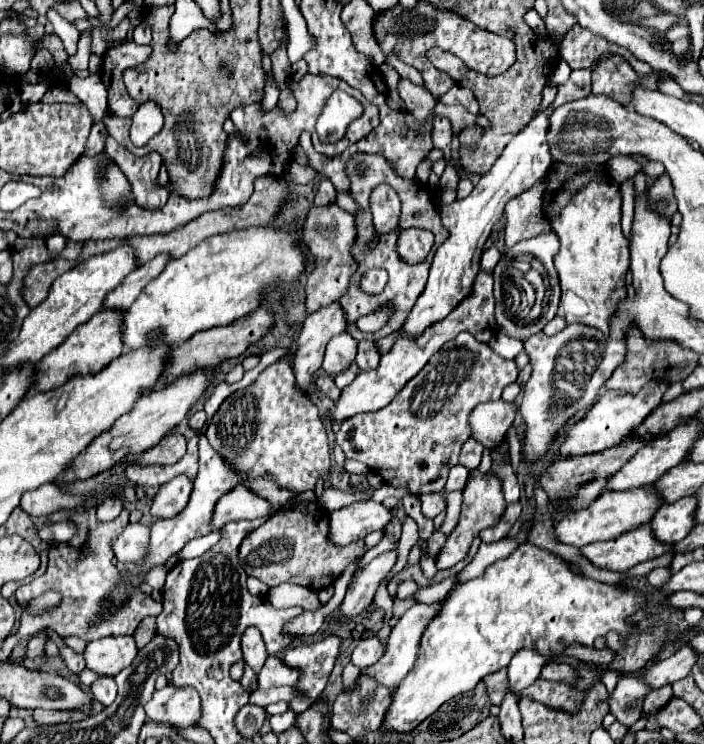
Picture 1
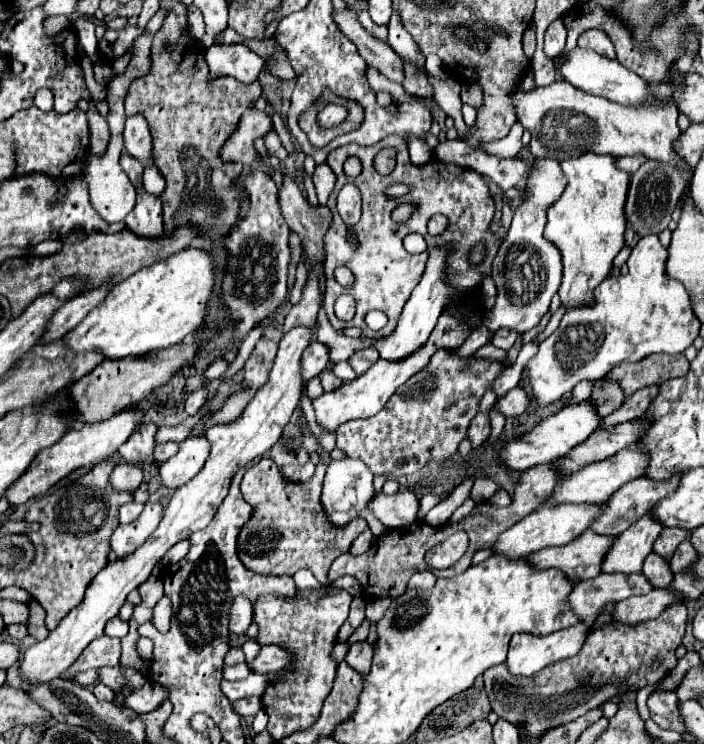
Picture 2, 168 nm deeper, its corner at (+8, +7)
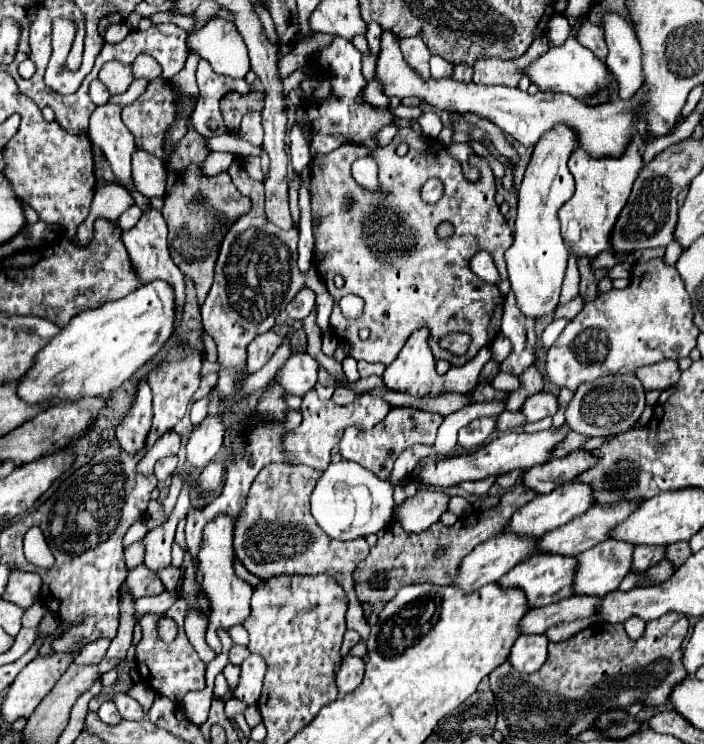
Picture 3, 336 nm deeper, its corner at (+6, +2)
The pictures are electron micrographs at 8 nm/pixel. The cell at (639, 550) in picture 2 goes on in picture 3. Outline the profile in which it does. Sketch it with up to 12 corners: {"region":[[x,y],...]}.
{"region":[[629,542],[577,554],[573,594],[605,596],[629,572]]}

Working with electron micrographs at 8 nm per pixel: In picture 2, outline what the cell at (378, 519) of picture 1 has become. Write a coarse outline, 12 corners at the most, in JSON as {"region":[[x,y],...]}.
{"region":[[413,491],[377,493],[367,503],[389,529],[415,521],[419,499]]}

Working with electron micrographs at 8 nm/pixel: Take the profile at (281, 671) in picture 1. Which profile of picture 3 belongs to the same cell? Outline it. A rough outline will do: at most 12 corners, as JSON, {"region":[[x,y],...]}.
{"region":[[231,626],[227,634],[235,644],[247,646],[249,636],[243,626]]}

